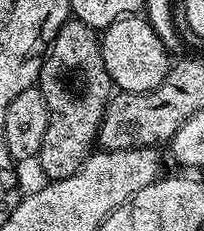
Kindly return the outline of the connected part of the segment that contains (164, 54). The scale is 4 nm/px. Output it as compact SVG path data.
M130 16L115 20L105 27L99 38L103 64L109 73L109 79L118 91L134 94L135 92L151 92L163 84L169 75L171 56L167 48L163 48L163 40L155 36L155 28L151 28L148 18Z

